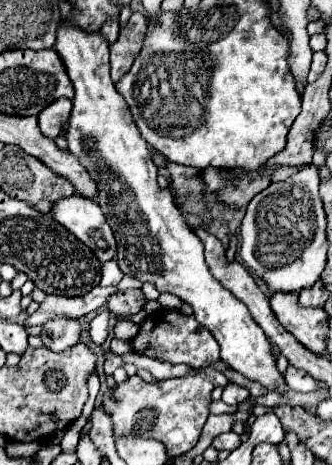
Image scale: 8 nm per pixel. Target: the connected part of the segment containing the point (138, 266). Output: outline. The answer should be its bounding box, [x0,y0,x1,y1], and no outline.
[54,21,288,395]

